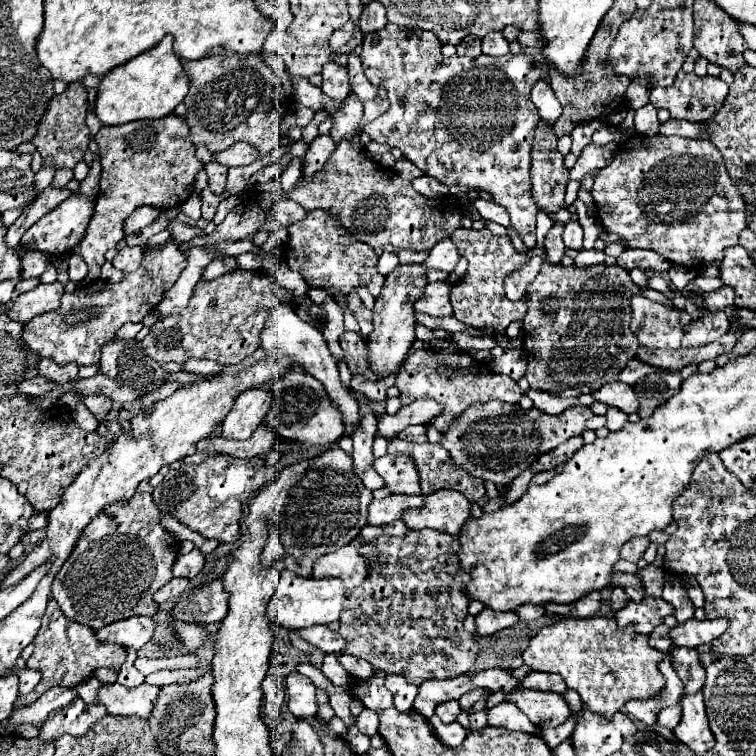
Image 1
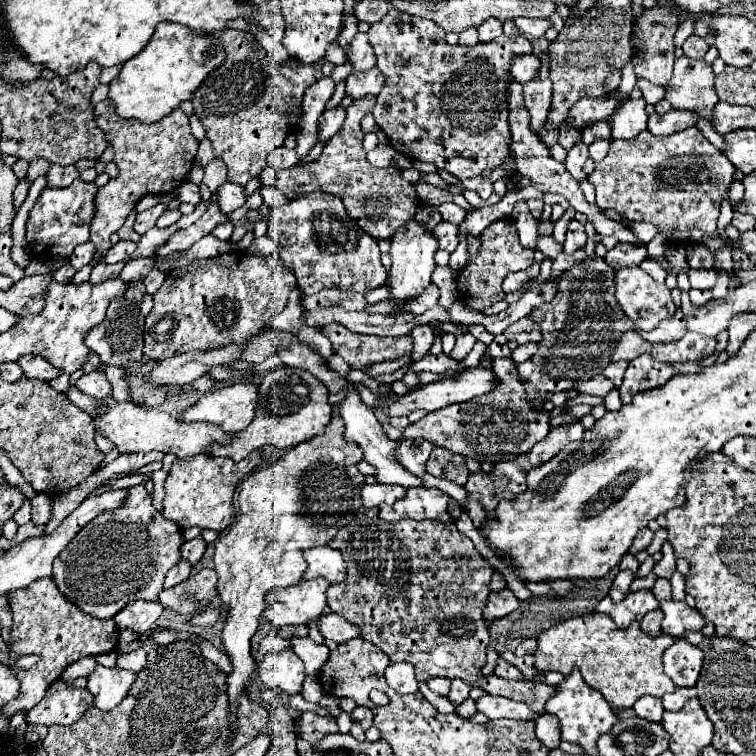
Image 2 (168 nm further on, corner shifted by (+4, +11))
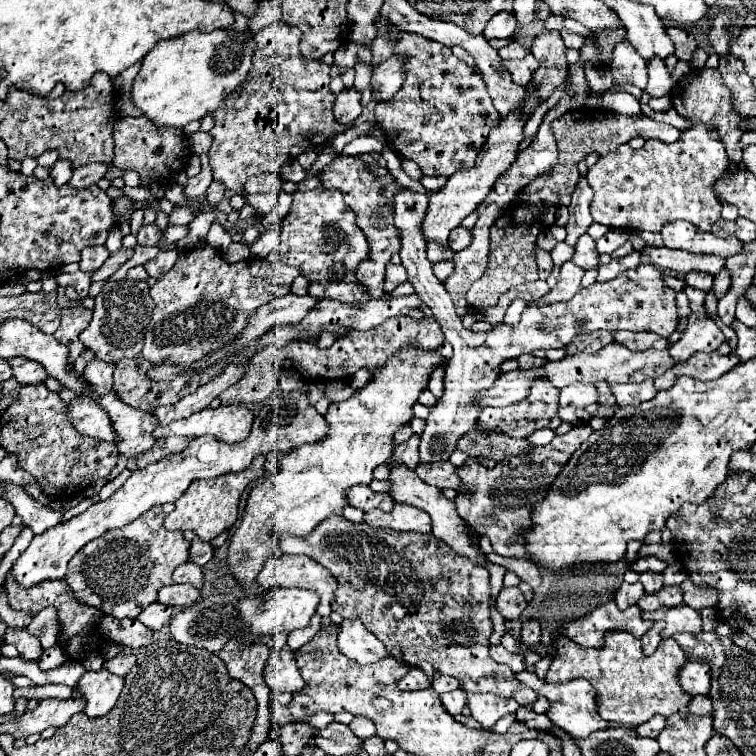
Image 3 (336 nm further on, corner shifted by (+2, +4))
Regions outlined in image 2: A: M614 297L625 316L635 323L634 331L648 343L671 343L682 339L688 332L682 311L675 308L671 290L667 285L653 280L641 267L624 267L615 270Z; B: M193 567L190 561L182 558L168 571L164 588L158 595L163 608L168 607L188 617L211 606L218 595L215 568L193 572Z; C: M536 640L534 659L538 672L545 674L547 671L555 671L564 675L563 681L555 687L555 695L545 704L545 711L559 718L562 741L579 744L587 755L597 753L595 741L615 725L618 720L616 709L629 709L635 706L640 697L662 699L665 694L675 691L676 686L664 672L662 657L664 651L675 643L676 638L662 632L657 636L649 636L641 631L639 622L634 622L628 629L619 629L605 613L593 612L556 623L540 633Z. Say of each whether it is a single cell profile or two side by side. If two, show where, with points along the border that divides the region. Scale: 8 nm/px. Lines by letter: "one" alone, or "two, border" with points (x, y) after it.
A: two, border (676, 309), (670, 316), (650, 330), (645, 331), (636, 326)
B: two, border (192, 571), (181, 582), (164, 588)
C: two, border (564, 676), (576, 668), (584, 681), (594, 688), (614, 710)

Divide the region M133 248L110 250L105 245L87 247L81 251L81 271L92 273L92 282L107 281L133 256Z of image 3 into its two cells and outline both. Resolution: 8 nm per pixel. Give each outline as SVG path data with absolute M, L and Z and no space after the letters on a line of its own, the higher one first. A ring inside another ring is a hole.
M105 245L87 247L81 251L81 261L79 267L81 271L96 272L109 258L111 250Z
M118 247L111 250L110 256L103 263L103 266L92 273L92 282L107 281L121 266L124 266L125 262L133 256L133 253L133 248Z

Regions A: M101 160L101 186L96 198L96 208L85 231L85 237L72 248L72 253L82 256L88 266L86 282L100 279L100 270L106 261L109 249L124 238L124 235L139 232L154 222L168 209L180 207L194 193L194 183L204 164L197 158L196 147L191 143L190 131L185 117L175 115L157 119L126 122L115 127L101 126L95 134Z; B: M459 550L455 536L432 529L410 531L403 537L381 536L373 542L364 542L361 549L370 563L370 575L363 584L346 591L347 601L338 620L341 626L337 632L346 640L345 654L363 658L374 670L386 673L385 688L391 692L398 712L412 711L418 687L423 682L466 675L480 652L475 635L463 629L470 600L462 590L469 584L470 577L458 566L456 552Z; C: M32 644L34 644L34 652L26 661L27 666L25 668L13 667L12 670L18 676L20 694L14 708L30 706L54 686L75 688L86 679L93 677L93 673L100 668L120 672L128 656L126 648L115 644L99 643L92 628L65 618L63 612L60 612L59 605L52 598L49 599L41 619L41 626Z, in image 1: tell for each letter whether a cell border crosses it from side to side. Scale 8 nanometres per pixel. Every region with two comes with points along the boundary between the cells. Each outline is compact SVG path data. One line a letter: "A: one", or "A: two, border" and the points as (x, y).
A: two, border (162, 212), (151, 205), (139, 205), (123, 221), (124, 234)
B: two, border (386, 674), (397, 673), (418, 686)
C: two, border (25, 667), (35, 669), (40, 674), (40, 677), (34, 687), (20, 697)

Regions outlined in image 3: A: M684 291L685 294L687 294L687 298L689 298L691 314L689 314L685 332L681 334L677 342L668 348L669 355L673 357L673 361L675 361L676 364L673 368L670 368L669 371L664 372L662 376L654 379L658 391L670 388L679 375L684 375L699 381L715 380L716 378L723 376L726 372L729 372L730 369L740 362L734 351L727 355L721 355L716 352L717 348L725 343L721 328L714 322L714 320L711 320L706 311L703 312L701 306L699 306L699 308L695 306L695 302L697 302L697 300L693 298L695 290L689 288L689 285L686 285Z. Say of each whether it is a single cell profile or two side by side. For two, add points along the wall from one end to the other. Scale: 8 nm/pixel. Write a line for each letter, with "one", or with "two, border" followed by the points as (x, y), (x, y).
A: two, border (715, 351), (695, 351), (686, 359), (676, 363)

